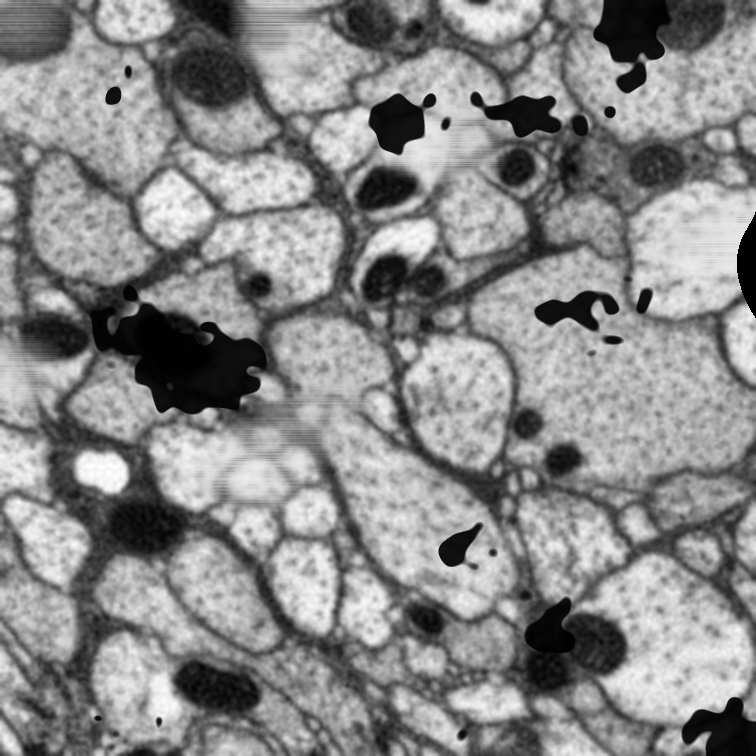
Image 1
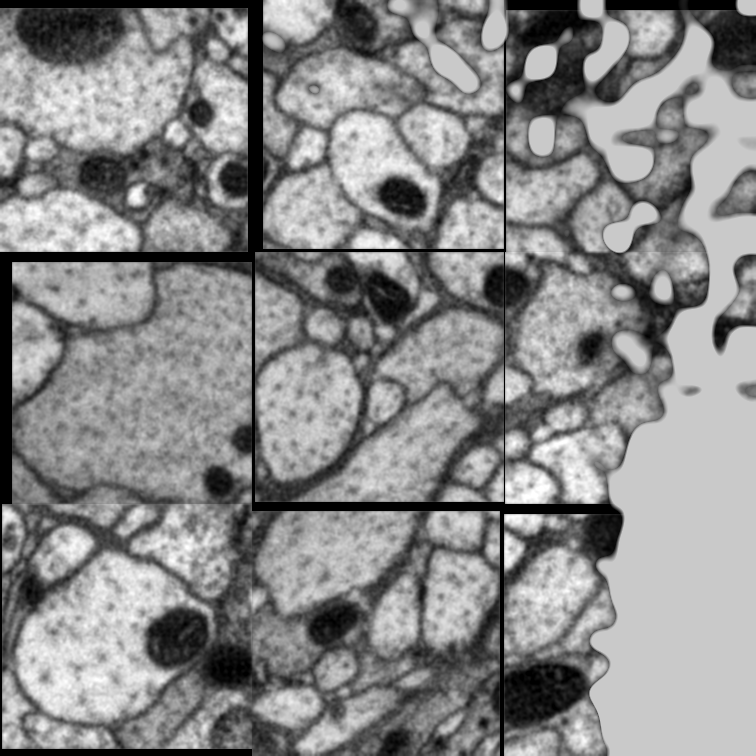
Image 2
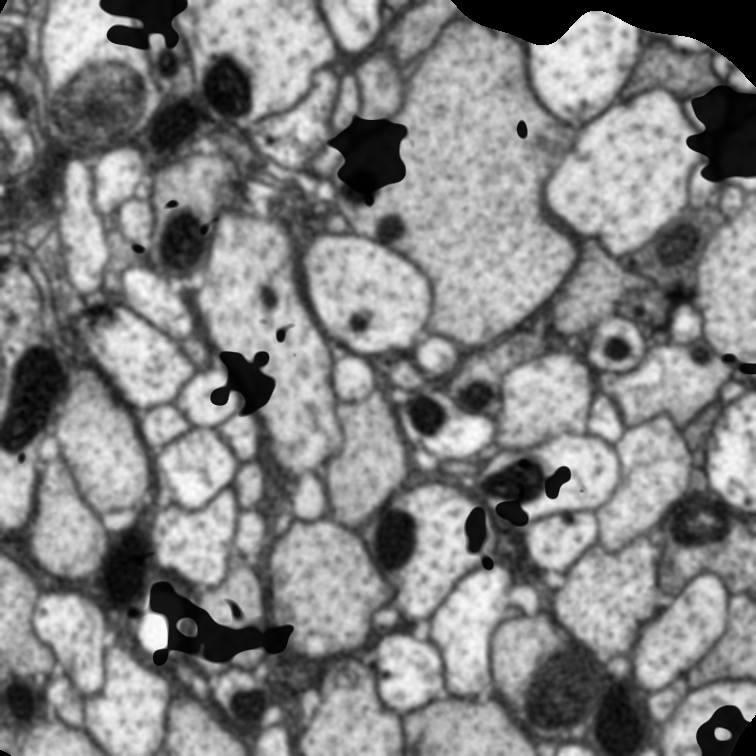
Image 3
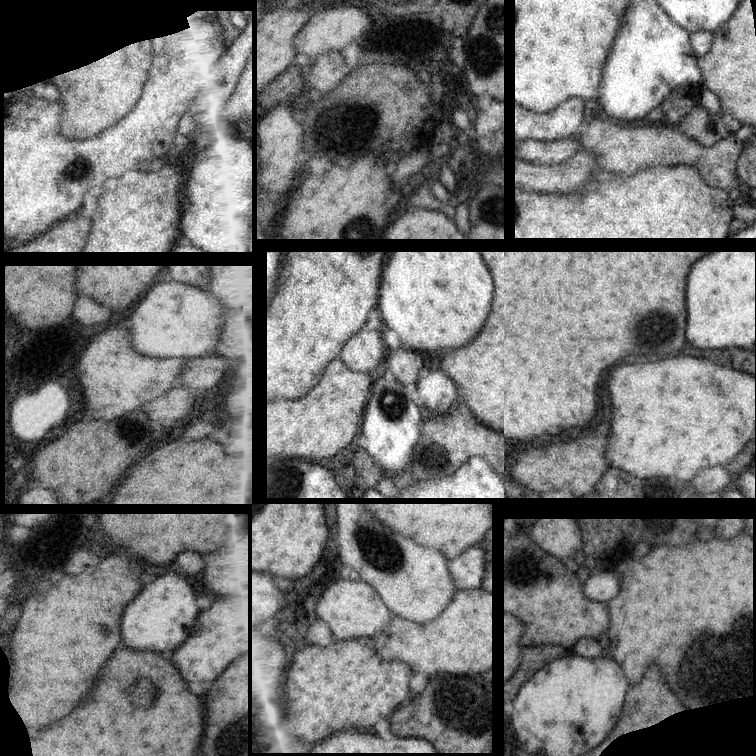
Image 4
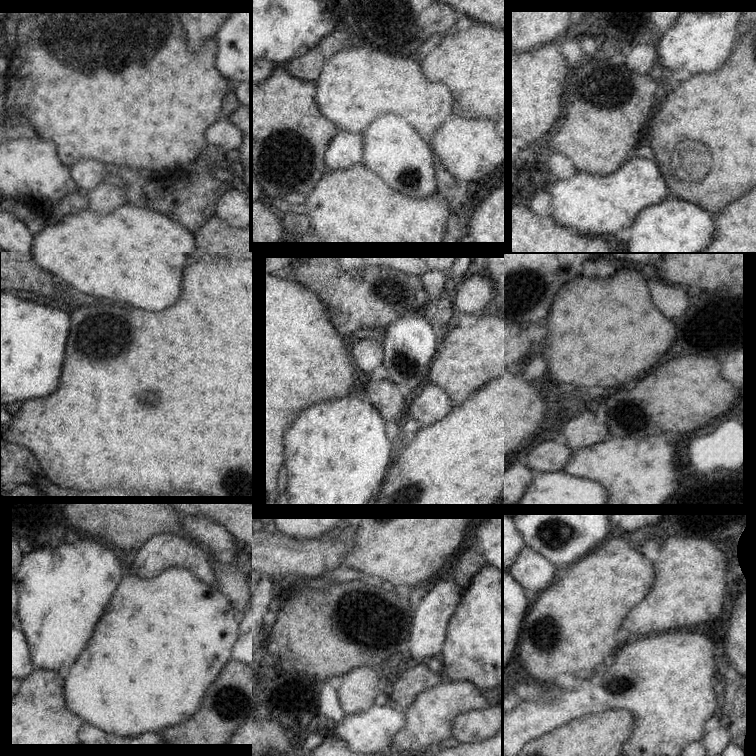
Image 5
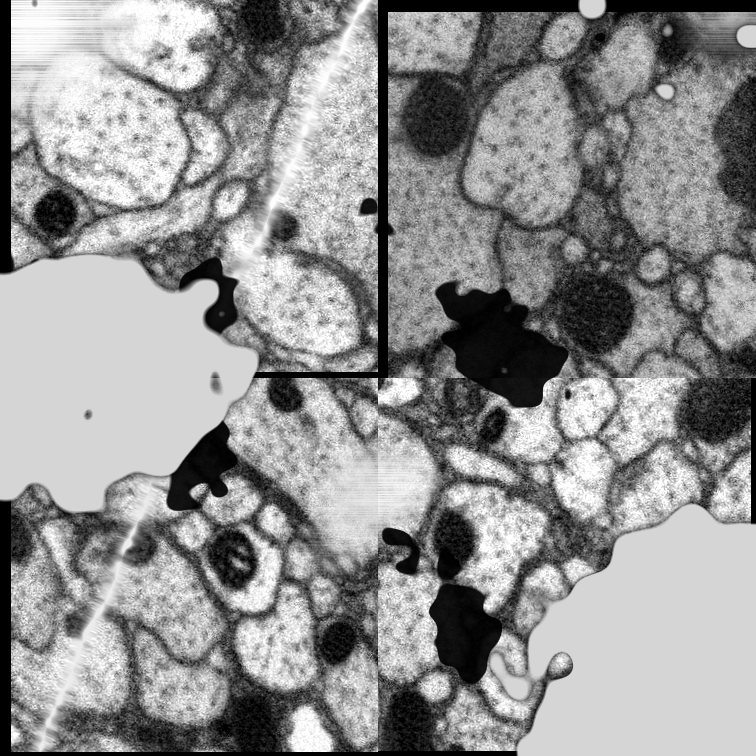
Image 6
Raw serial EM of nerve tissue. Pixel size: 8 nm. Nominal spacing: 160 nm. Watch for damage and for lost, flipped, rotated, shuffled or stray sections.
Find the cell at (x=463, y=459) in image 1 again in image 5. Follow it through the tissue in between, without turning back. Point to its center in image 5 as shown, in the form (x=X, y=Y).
(x=338, y=454)

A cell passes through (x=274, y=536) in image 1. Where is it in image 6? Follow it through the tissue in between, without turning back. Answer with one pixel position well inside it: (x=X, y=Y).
(x=192, y=532)

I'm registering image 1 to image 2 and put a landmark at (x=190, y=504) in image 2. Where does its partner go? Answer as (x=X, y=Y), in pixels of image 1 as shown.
(x=566, y=512)

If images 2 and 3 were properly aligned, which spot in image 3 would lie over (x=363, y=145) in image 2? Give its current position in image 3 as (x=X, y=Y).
(x=594, y=461)

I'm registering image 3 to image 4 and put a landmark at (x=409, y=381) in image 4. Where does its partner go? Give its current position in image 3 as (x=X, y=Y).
(x=400, y=376)

